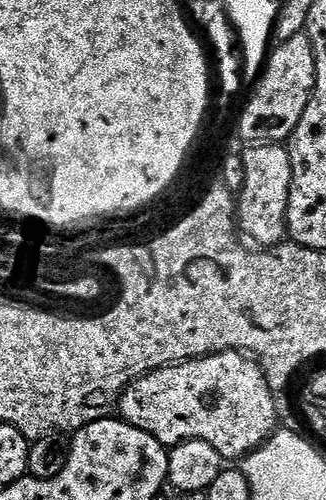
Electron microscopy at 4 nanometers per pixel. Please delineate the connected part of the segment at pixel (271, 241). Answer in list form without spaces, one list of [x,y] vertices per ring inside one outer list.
[[[255,143],[242,150],[245,183],[237,194],[237,225],[244,238],[252,237],[259,247],[284,244],[288,236],[287,208],[291,190],[291,160],[279,143]]]

